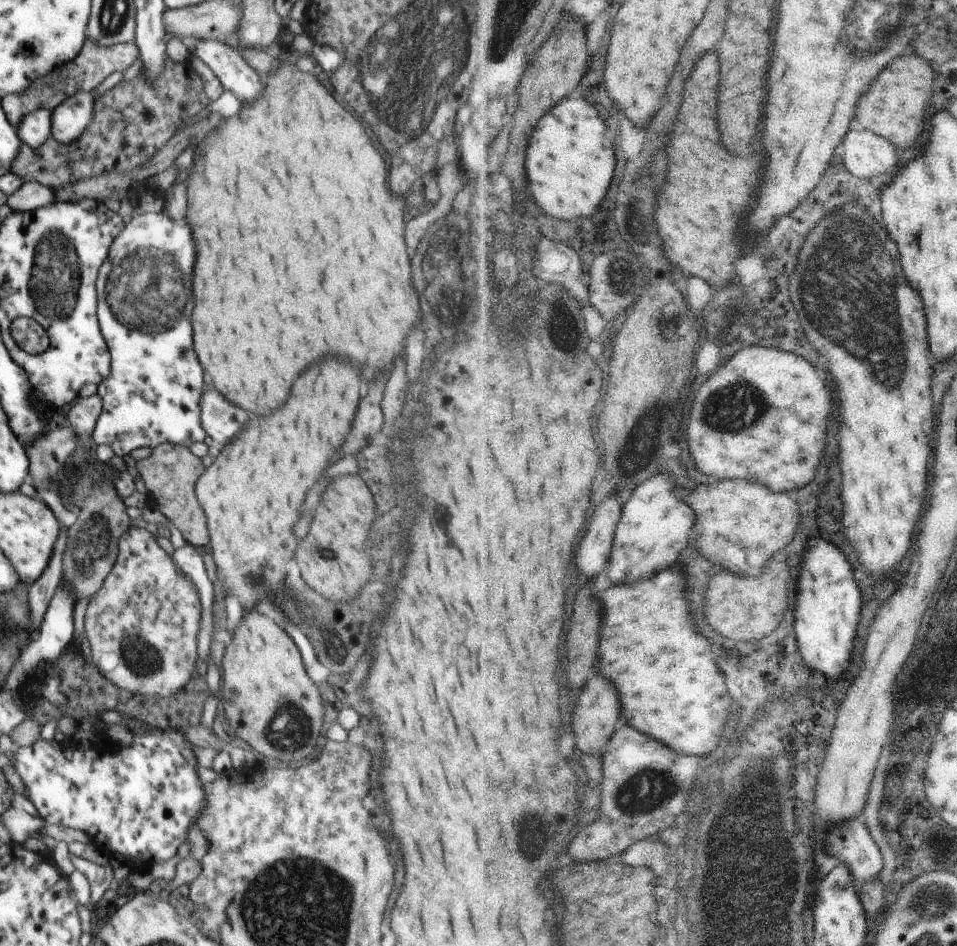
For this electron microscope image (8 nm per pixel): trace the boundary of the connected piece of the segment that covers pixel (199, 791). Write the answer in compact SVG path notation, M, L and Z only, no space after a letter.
M153 729L152 734L137 736L133 733L134 744L129 748L110 742L104 742L102 737L98 737L98 742L92 744L89 749L80 749L70 742L60 743L55 740L45 742L40 738L32 746L15 748L15 762L12 763L12 765L16 768L25 784L26 797L32 802L37 812L40 813L40 816L42 816L48 824L56 824L56 826L62 824L62 826L82 829L92 838L92 843L103 852L105 856L109 857L109 859L114 855L120 855L123 856L123 859L128 864L132 865L135 870L148 870L148 868L154 866L156 863L166 862L166 860L170 860L170 858L177 854L178 846L188 840L187 834L190 826L197 822L197 818L205 807L203 784L197 773L197 758L191 749L194 745L191 744L178 729Z

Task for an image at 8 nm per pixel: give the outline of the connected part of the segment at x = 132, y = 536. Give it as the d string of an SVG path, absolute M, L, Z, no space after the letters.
M131 528L120 538L119 554L112 571L88 603L84 634L91 644L92 663L121 689L156 697L169 696L182 689L196 670L202 591L177 569L172 557L160 548L146 528Z

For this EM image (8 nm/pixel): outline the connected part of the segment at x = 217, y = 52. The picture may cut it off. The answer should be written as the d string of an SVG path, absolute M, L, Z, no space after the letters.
M218 39L185 41L190 54L200 57L220 79L224 90L230 90L236 98L244 102L252 102L263 89L260 75L242 59L242 55Z

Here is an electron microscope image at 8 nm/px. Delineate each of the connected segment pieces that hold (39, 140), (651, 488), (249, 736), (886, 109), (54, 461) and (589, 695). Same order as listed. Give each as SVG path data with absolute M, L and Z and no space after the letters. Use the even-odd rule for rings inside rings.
M38 109L28 113L16 128L21 142L32 148L42 146L51 135L51 118L51 112L46 109Z
M661 472L636 489L624 509L610 560L612 564L608 566L608 576L614 587L637 585L672 569L679 562L682 552L690 546L697 512L685 500L674 495L676 487L668 475Z
M245 610L243 619L232 634L232 644L227 646L223 658L224 685L219 691L228 718L227 726L266 758L276 758L284 764L304 760L312 754L322 728L324 695L320 698L316 683L308 678L300 651L276 620L259 614L258 610Z
M918 54L902 55L894 59L877 78L872 90L861 98L856 120L866 131L872 131L887 138L894 146L908 148L916 144L926 124L924 110L926 110L926 102L930 99L934 78L933 67Z
M70 426L67 428L58 428L58 430L50 430L41 433L37 441L33 441L25 448L30 464L29 481L36 488L36 491L38 491L39 499L52 510L61 528L67 529L76 522L77 511L66 508L61 501L59 488L57 487L57 483L59 482L57 477L59 476L59 471L65 466L67 459L72 455L72 452L77 450L75 434Z
M596 676L588 688L582 694L582 700L578 704L576 712L576 734L578 734L578 748L586 754L600 754L604 746L612 741L613 735L620 726L620 714L622 714L622 704L620 704L620 692L616 692L614 684L602 676ZM618 726L618 728L616 728Z

